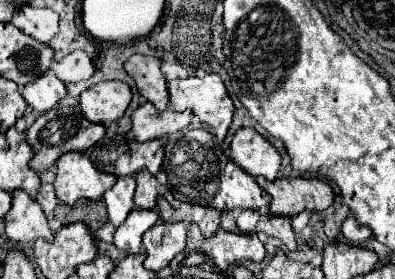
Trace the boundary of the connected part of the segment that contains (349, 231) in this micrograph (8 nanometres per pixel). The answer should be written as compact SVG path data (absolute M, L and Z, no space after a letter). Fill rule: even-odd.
M348 216L348 218L344 220L344 224L342 224L342 234L344 234L344 238L346 238L348 242L352 242L352 244L362 244L362 242L366 242L366 240L372 236L372 232L370 232L364 224L358 224L358 222L354 220L354 216Z

